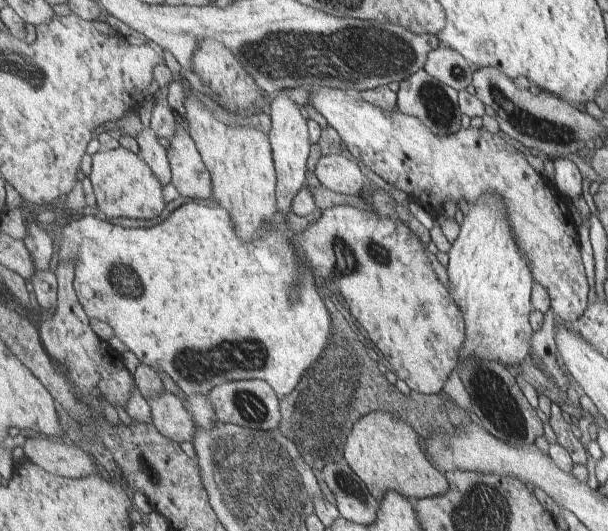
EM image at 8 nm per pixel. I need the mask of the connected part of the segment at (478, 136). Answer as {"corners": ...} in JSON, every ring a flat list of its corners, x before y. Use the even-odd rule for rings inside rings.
{"corners":[[314,85,312,88,305,88,310,90,310,103,313,107,318,109,323,114,327,121,340,133,340,137,345,140,347,146,350,148,350,152,362,161,367,167,372,169,376,174,385,178,391,185,402,189,409,196,415,198,420,202,422,206,430,209,431,213,437,217,443,216,443,202,445,200,454,200,457,204,461,198,464,198,469,204,473,204,479,197,482,197,485,193,491,191,498,191,505,199,506,205,510,210,510,220,514,226,515,235,518,236,518,242,522,246,522,250,526,252,528,259,530,260,531,269,534,271,535,280,540,284,543,284,547,290,549,290,552,299,552,308,556,312,559,319,565,322,578,322,589,309,589,292,591,292,591,284,589,284,589,278,587,278,587,270,585,270,585,262,583,262,583,256,581,256,581,244,579,238,579,226,573,218,573,212,569,208,569,200,561,195,561,192,557,186,550,184,545,175,539,174,531,164,529,160,523,156,523,152,517,151,519,145,514,143,505,133,499,132,498,134,491,134,491,132,485,132,485,129,479,128,463,128,460,132,453,135,439,135,432,132,418,117,412,115,405,115,402,111,387,111,382,107,369,103,368,101,362,102,349,96,342,89,335,90,331,87,325,87,322,85]]}

